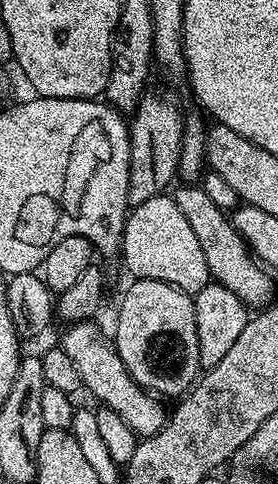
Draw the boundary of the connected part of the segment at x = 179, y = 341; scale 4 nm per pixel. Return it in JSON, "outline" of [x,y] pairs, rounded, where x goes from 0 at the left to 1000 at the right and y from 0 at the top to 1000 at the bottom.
{"outline":[[[482,576],[421,636],[414,709],[464,779],[568,820],[647,822],[709,791],[727,767],[701,632],[683,605],[601,583]]]}

